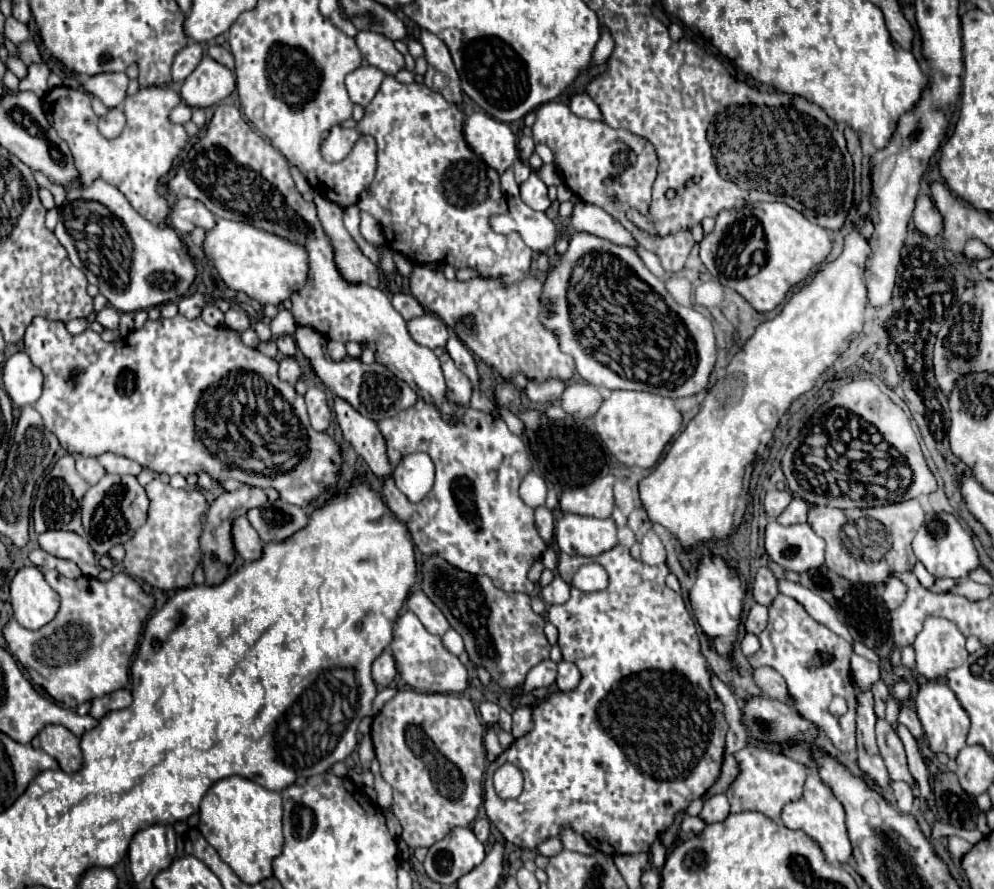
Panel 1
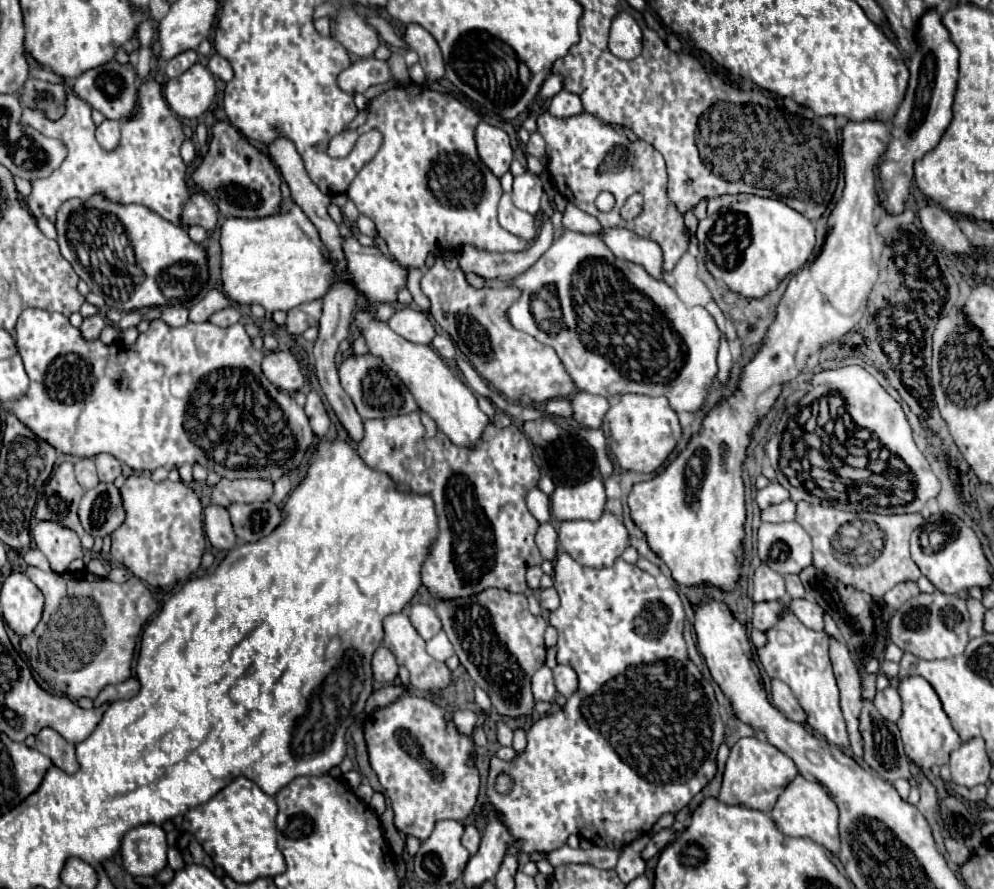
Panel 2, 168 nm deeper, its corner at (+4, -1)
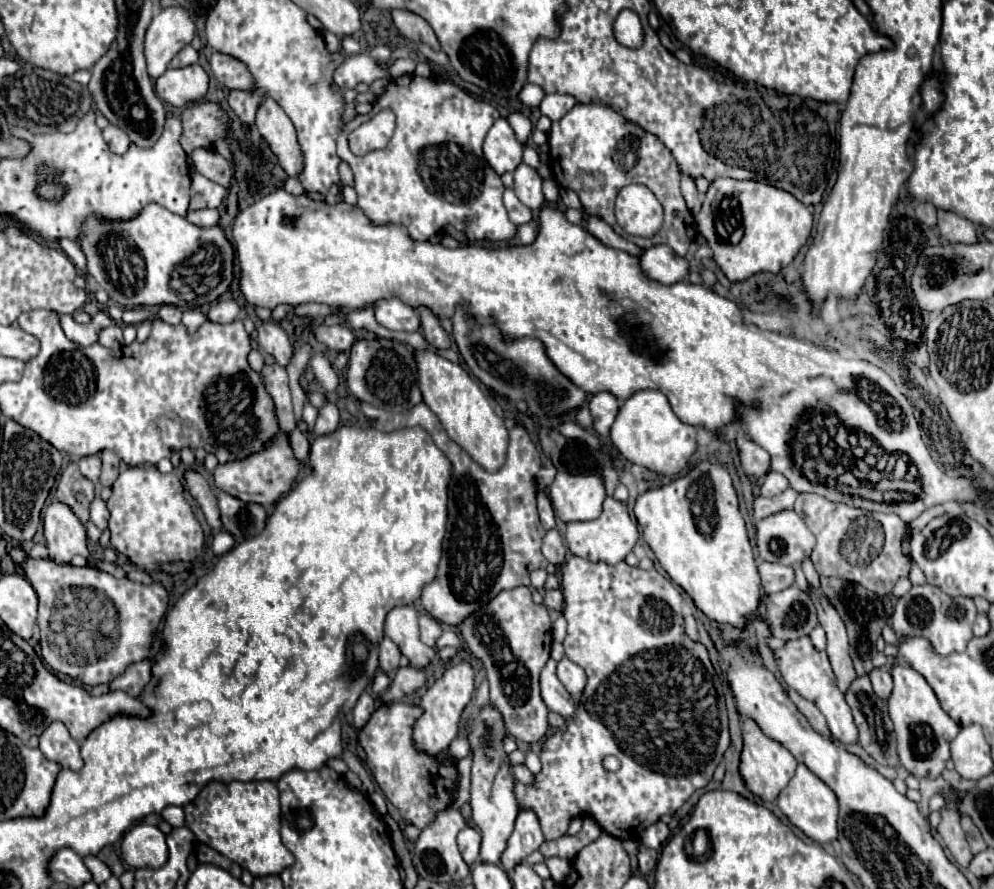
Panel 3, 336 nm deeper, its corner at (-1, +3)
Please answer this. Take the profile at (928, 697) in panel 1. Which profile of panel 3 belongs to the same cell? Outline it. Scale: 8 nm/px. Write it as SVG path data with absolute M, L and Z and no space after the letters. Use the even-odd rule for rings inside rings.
M892 667L894 691L888 699L890 719L898 735L898 755L908 773L916 777L938 777L950 759L950 741L958 735L960 727L940 707L940 701L928 681L912 667Z

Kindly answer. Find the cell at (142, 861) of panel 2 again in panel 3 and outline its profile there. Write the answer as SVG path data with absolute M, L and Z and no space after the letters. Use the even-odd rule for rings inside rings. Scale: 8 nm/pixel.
M136 823L122 837L122 859L134 867L162 867L168 859L166 835L148 823Z

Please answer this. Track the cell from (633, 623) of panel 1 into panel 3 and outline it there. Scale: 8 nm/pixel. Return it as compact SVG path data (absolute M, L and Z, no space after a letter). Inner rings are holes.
M570 555L566 559L566 563L562 565L562 595L564 595L564 611L562 615L568 621L568 635L564 639L564 649L566 649L566 657L570 661L574 661L576 665L580 665L586 675L588 675L588 683L586 689L580 697L578 709L574 719L568 723L566 731L554 731L542 745L540 751L540 761L542 761L542 771L534 775L534 783L526 785L516 781L514 783L514 795L518 799L520 809L530 809L536 813L544 839L546 841L554 841L560 839L562 835L566 835L568 825L574 817L578 815L592 815L592 819L612 837L616 839L638 839L640 833L650 827L652 823L656 823L662 815L674 815L696 789L706 787L712 781L714 769L718 767L718 763L722 761L724 751L730 745L730 735L728 735L728 717L726 717L726 703L724 703L724 693L722 693L722 683L708 659L708 651L702 643L696 643L692 639L686 637L684 633L684 619L682 619L682 595L678 593L678 589L672 585L670 579L662 577L656 569L652 571L644 571L640 567L630 567L626 561L620 561L616 565L608 565L604 561L588 561L576 555ZM614 755L620 759L620 769L618 771L606 771L602 767L602 759Z

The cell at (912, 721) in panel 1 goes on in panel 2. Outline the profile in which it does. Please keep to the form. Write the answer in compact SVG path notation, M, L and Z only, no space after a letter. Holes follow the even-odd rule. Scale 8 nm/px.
M887 687L883 691L877 691L873 705L879 709L879 713L887 721L897 721L901 717L901 699L899 699L899 693L895 687Z

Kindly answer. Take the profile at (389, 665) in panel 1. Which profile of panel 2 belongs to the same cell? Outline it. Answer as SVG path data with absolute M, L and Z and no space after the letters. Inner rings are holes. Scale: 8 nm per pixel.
M383 645L373 655L373 677L379 683L393 683L397 679L395 655Z

